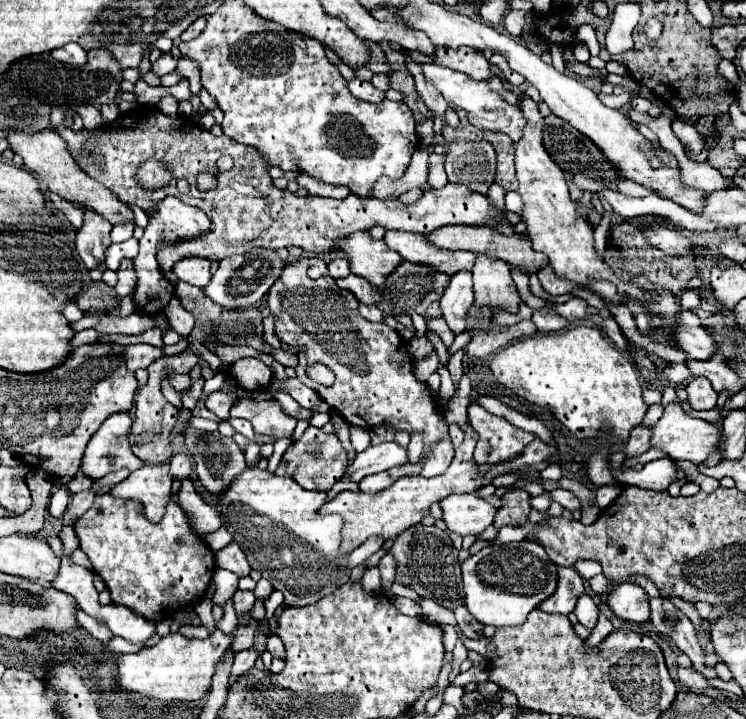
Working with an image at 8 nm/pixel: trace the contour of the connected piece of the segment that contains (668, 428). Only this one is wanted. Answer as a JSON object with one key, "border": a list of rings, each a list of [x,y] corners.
{"border":[[[678,401],[668,403],[664,407],[664,415],[662,415],[662,419],[656,425],[652,425],[652,431],[654,431],[654,435],[652,435],[652,447],[662,449],[664,453],[668,453],[670,459],[692,461],[696,465],[704,463],[708,459],[708,455],[714,449],[720,447],[720,441],[722,441],[722,433],[720,433],[720,429],[716,425],[688,415]]]}

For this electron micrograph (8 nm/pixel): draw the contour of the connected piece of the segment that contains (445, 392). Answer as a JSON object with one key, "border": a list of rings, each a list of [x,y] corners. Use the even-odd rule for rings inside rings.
{"border":[[[440,367],[438,373],[440,373],[440,377],[442,377],[442,387],[440,387],[438,395],[440,395],[442,399],[450,399],[450,397],[454,395],[454,389],[456,389],[456,387],[454,387],[454,381],[450,379],[450,373],[448,373],[446,367]]]}

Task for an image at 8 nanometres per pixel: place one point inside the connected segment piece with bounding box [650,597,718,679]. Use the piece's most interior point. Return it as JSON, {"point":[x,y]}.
{"point":[668,620]}

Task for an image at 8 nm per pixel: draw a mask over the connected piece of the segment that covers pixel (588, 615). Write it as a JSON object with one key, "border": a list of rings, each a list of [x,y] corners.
{"border":[[[582,595],[582,597],[578,599],[578,605],[576,605],[574,615],[578,617],[578,623],[582,623],[586,629],[592,631],[592,629],[596,627],[596,623],[598,623],[598,615],[600,615],[600,611],[598,611],[596,603],[592,601],[592,597]]]}

